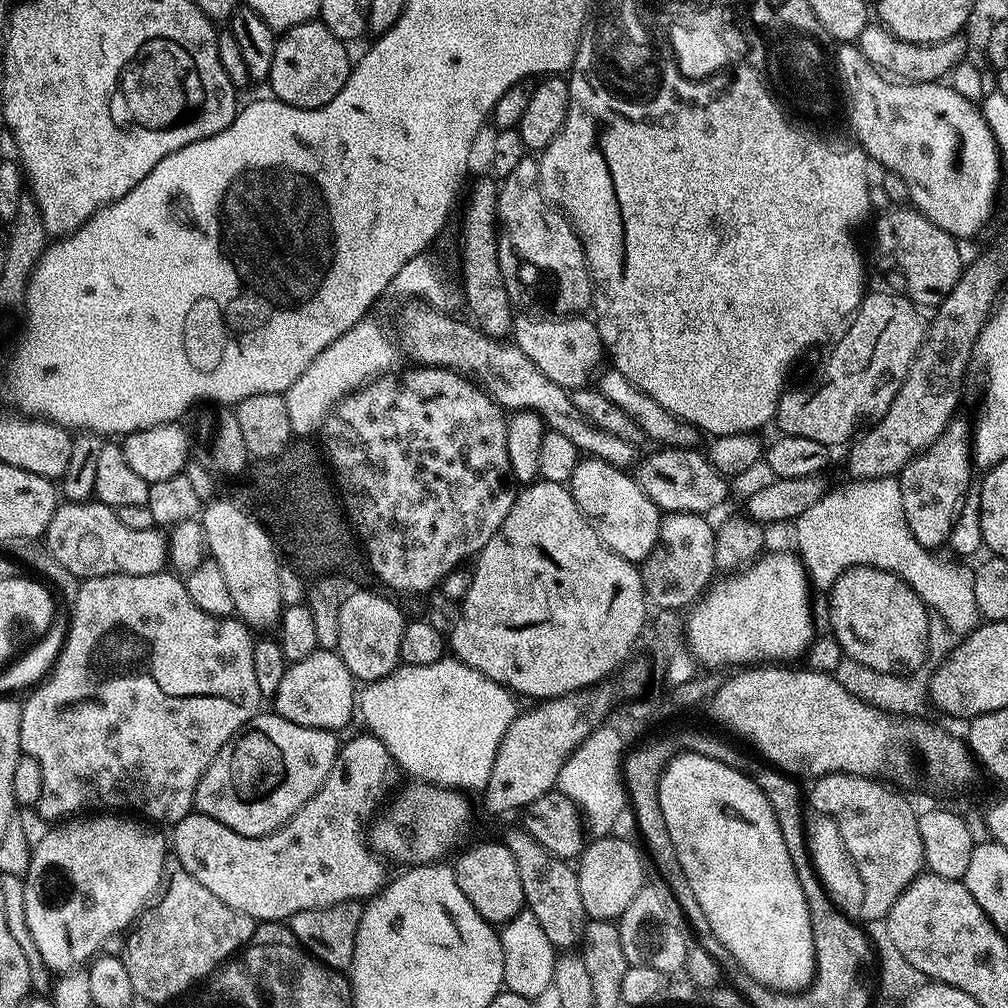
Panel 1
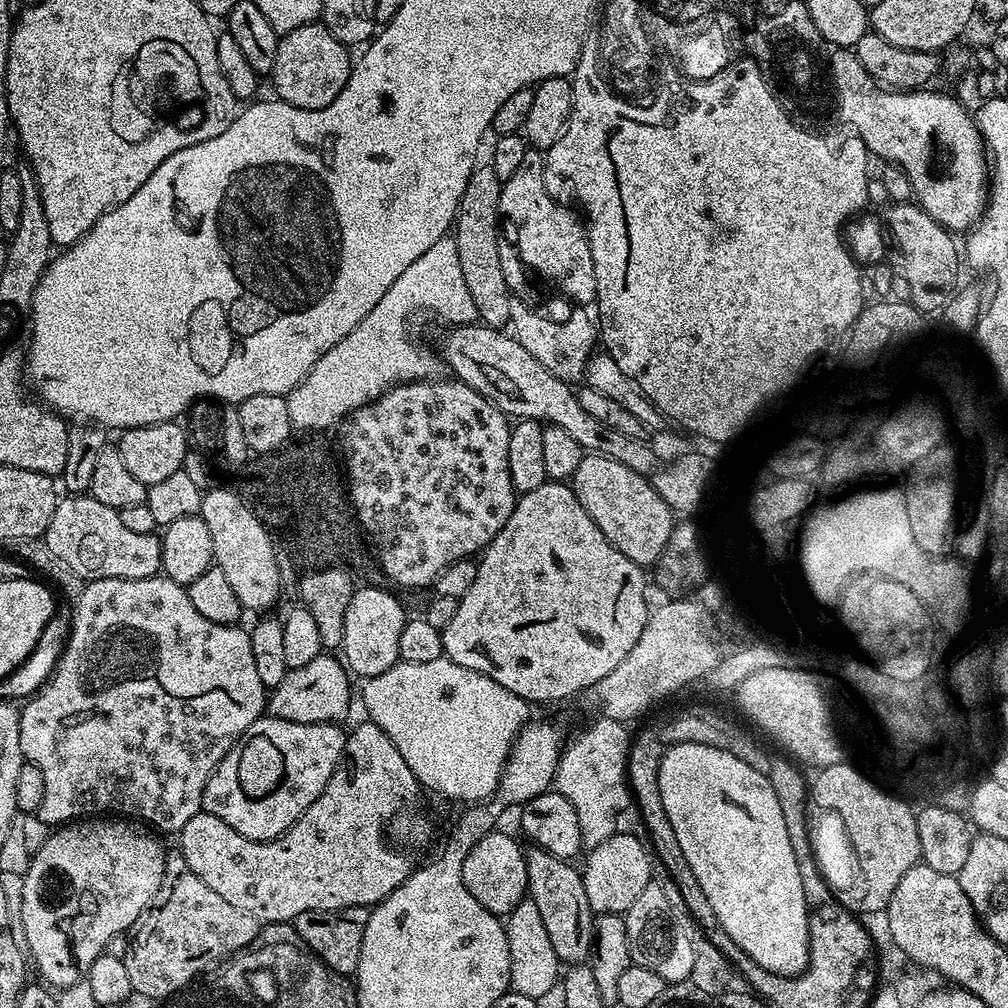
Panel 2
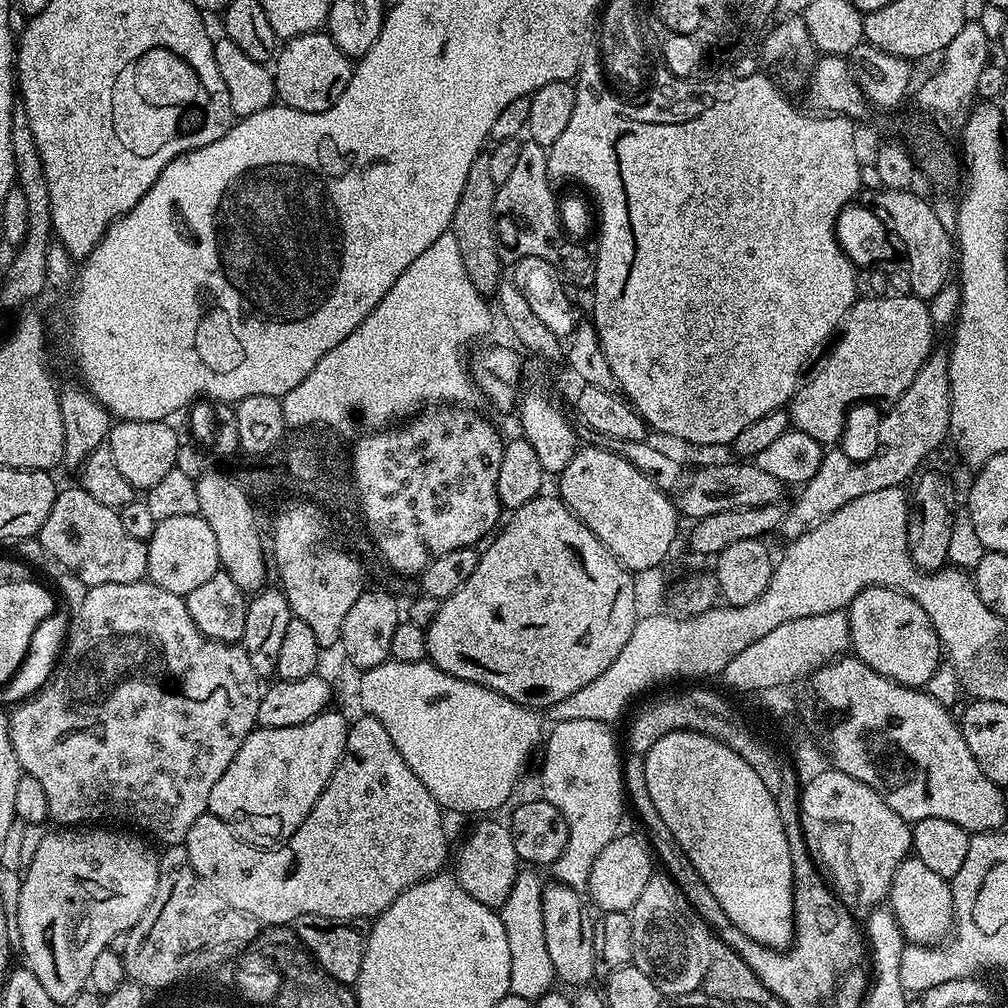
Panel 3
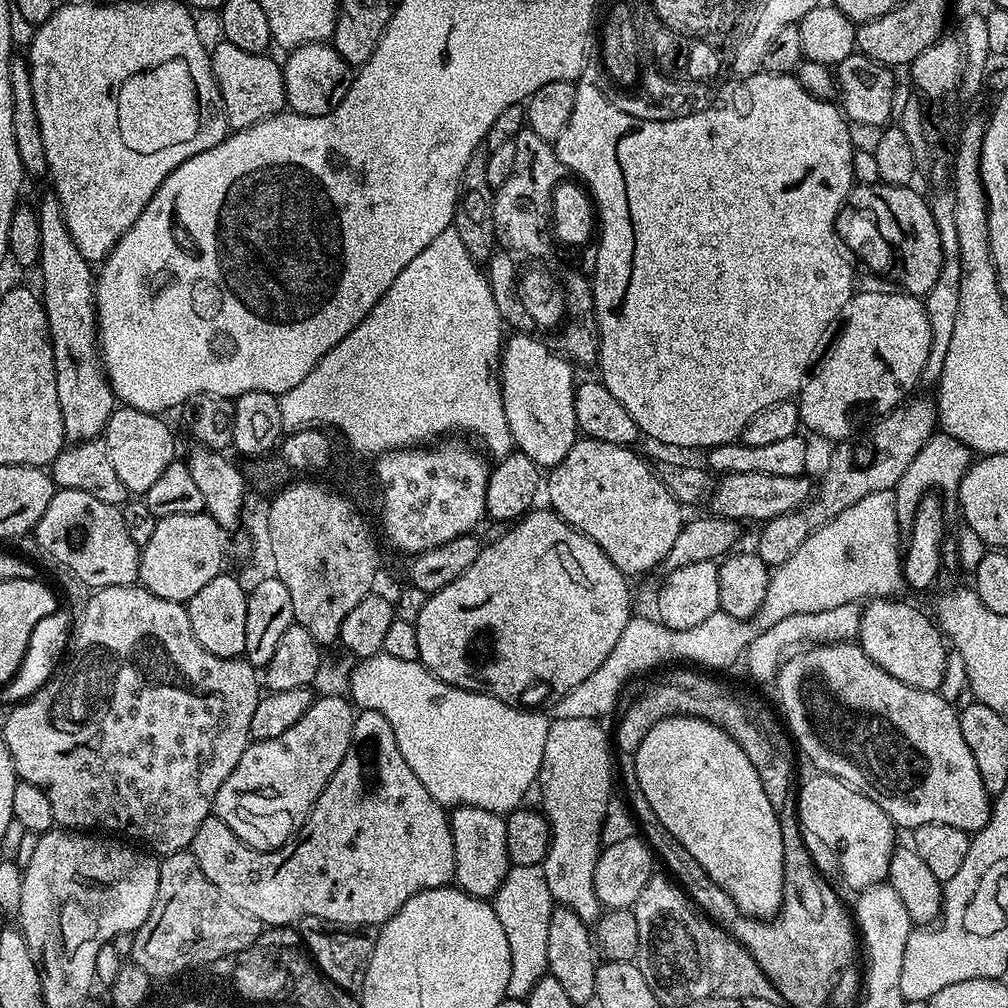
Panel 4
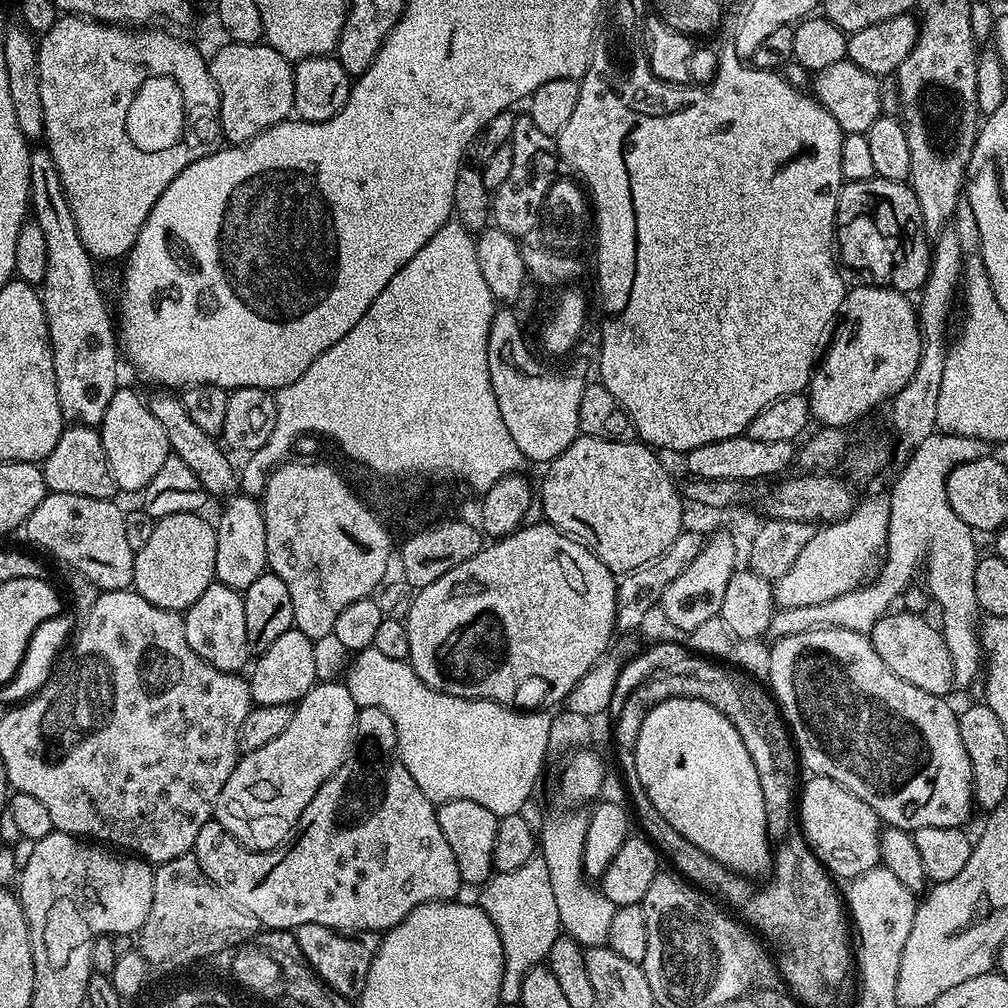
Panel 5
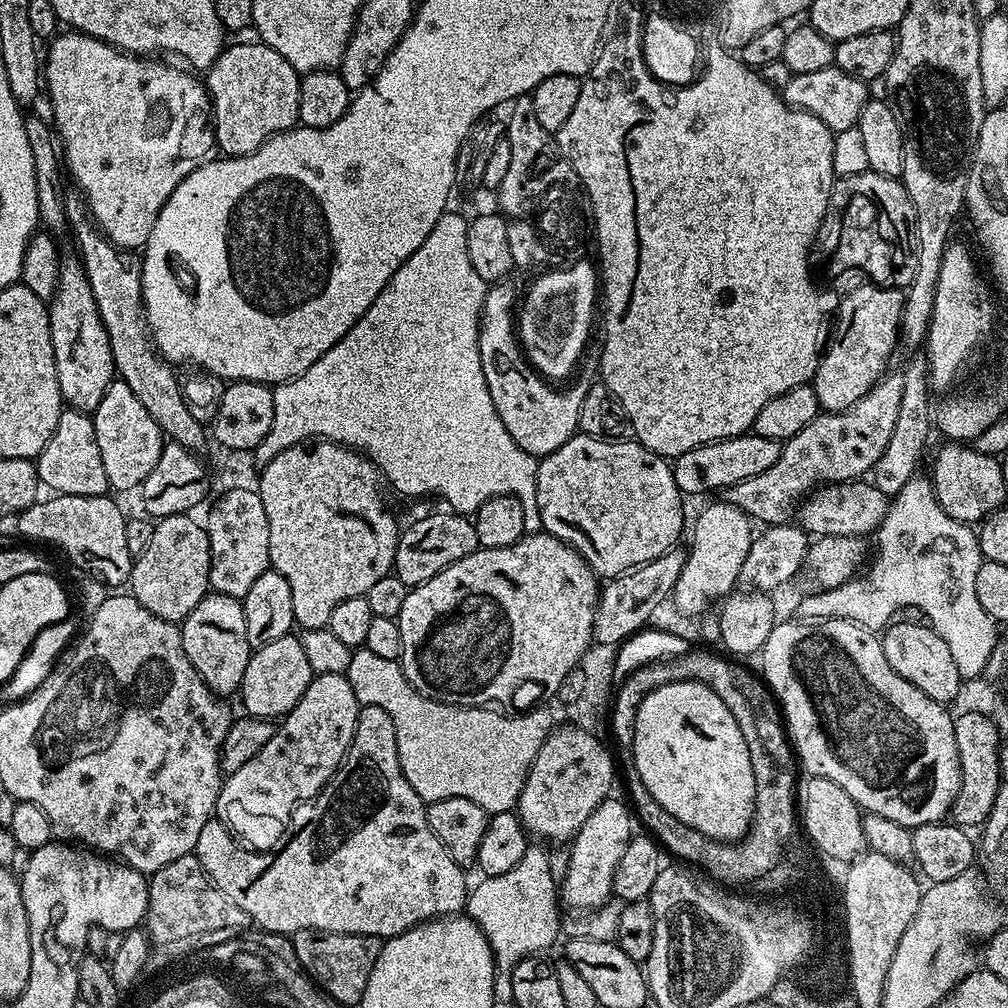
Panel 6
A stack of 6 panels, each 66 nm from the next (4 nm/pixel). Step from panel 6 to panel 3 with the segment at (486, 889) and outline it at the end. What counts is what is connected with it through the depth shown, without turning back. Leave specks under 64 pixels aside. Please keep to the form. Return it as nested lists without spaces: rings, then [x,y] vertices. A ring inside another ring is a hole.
[[[536,870],[517,871],[514,886],[510,888],[510,898],[498,909],[502,926],[506,926],[506,942],[510,942],[510,986],[511,995],[533,1002],[541,1000],[553,991],[557,983],[554,962],[546,951],[546,926],[542,922],[542,890],[545,881],[540,880]]]

